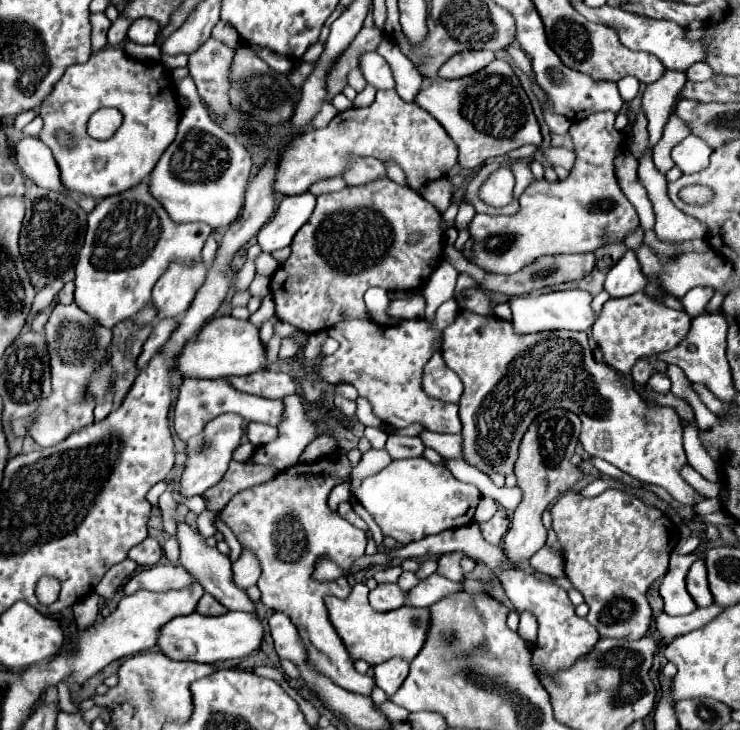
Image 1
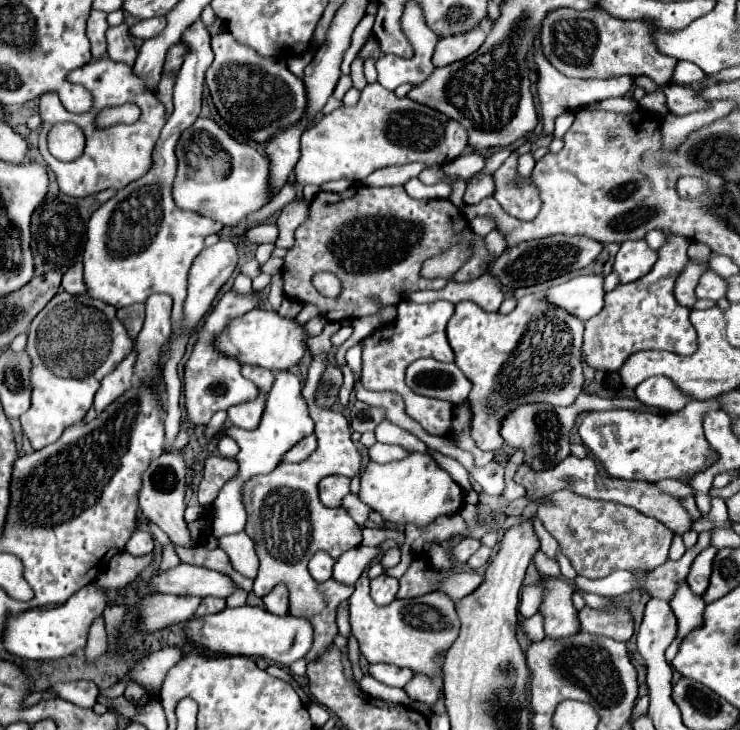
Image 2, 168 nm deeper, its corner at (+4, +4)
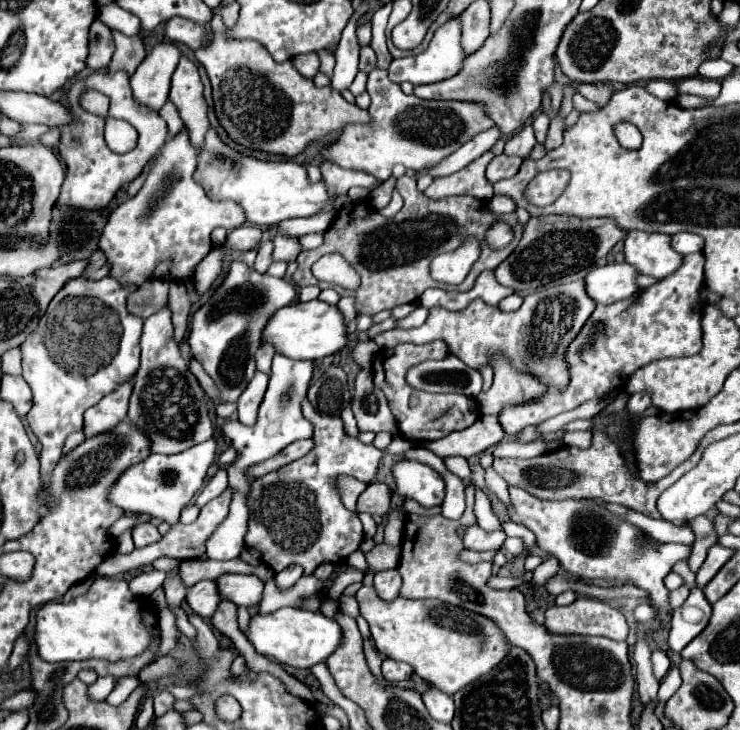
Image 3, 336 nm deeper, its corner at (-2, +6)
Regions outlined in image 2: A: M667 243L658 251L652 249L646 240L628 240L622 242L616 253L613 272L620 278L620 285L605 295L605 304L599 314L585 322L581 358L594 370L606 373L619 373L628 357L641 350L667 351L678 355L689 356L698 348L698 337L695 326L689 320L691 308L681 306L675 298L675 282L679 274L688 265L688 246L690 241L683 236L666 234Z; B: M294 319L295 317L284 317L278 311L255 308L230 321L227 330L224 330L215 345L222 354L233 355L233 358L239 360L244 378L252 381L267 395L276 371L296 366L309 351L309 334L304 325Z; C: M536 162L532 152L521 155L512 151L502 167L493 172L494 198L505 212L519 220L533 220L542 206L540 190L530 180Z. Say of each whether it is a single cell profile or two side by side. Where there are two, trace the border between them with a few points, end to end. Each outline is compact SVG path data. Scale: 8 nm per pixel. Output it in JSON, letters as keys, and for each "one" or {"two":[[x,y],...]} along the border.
{"A":{"two":[[658,251],[657,259],[646,275],[634,281],[620,283]]},"B":{"two":[[241,364],[246,362],[253,365],[261,365],[274,373]]},"C":{"two":[[521,155],[517,159],[518,170],[524,176],[529,177]]}}

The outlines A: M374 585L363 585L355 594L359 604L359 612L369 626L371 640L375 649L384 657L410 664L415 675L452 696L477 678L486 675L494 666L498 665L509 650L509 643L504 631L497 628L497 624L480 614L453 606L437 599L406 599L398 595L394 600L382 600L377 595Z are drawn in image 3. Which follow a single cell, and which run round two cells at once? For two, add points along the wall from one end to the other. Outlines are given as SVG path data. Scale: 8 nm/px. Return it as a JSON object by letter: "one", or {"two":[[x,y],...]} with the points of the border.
{"A":"one"}

